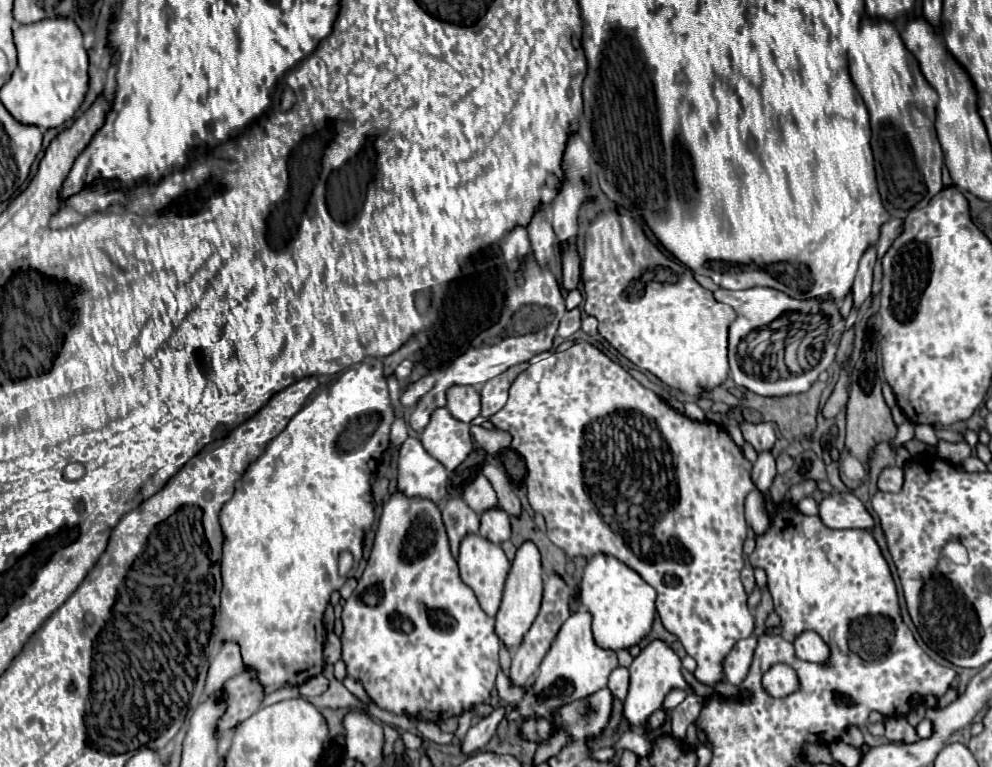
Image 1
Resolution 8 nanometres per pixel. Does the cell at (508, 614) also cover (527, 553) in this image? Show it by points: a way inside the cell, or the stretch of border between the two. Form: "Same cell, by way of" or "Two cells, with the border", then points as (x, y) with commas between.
Same cell, by way of (519, 596)

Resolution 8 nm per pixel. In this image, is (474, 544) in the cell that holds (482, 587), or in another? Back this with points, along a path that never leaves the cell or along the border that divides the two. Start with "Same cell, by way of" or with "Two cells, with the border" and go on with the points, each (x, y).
Same cell, by way of (486, 588), (483, 553)

